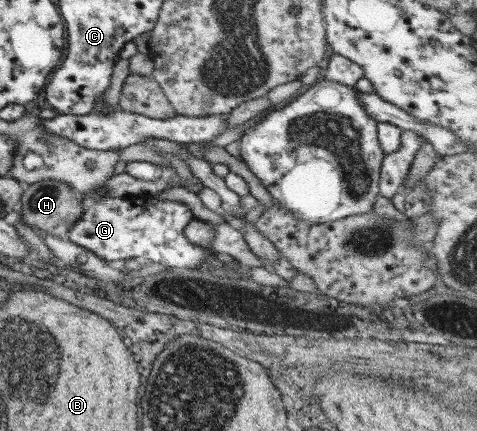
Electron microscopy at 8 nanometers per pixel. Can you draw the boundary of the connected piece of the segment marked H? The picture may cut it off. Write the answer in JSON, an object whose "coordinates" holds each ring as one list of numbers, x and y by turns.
{"coordinates":[[47,178,47,180,41,180,25,186,18,210,21,222,30,226,34,232,35,230,40,230,44,234,68,238,69,229,83,214,86,206,87,204,83,204,81,195,74,192,74,189,68,184]]}

